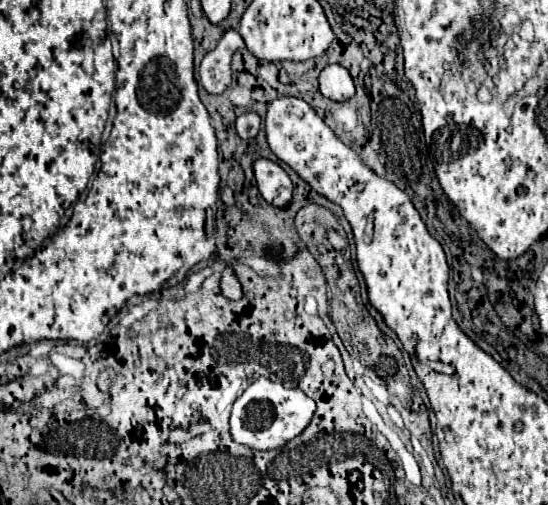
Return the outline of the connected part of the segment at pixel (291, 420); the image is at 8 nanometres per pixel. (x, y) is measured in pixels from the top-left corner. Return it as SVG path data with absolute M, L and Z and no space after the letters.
M255 379L233 403L231 407L231 419L229 419L229 427L231 427L231 439L235 443L241 443L241 445L247 445L251 449L257 449L257 451L267 451L267 449L279 449L283 447L287 441L291 441L293 437L297 437L311 421L315 413L315 403L313 399L309 399L303 391L299 389L285 389L281 383L273 383L271 379Z

